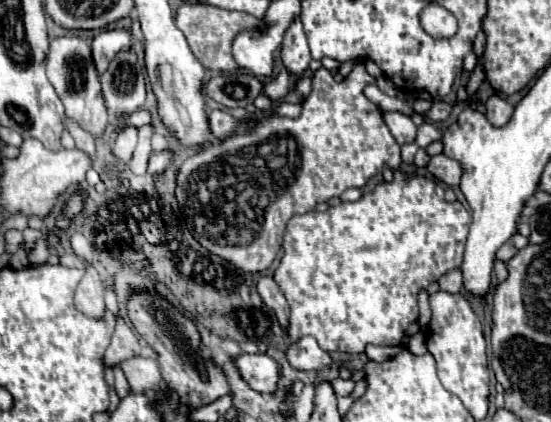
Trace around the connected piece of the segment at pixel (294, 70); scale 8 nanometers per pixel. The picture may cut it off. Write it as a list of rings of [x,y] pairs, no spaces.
[[[298,17],[286,29],[280,57],[282,57],[282,63],[288,69],[288,73],[290,75],[296,75],[296,77],[302,75],[308,69],[310,61],[312,61],[310,47],[308,47],[308,39],[306,39],[304,27],[302,27],[302,23],[300,23]]]

